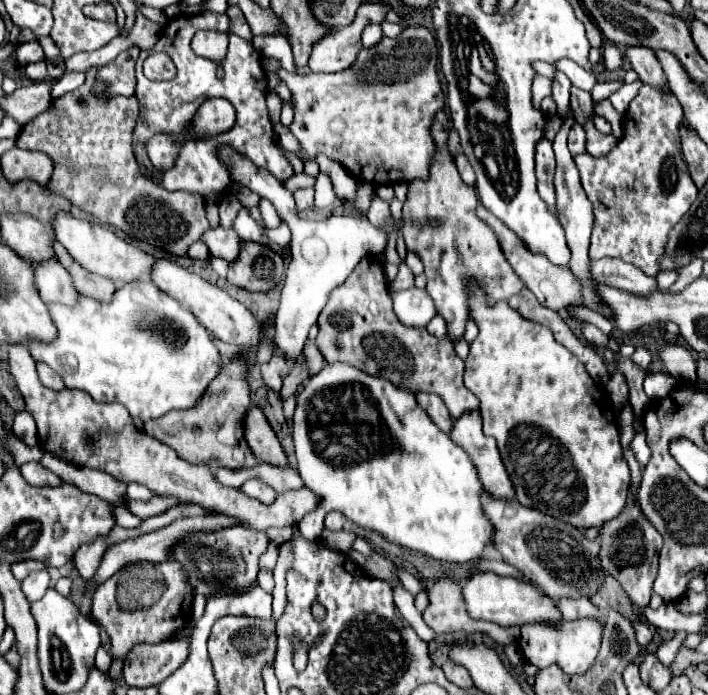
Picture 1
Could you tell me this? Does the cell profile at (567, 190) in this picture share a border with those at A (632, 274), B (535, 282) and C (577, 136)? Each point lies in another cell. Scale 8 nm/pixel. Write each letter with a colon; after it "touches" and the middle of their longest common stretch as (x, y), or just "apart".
A: touches (590, 273)
B: touches (581, 283)
C: touches (567, 140)

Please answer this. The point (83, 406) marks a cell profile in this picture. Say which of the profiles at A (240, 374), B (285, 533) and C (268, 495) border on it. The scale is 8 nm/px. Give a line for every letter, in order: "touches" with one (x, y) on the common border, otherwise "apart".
A: touches (171, 448)
B: touches (279, 527)
C: touches (256, 499)

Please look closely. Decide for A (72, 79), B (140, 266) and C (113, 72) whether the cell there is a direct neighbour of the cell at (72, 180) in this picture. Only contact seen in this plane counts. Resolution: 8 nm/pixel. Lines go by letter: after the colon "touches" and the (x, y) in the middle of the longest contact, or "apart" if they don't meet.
A: touches (73, 89)
B: touches (103, 224)
C: touches (107, 96)

